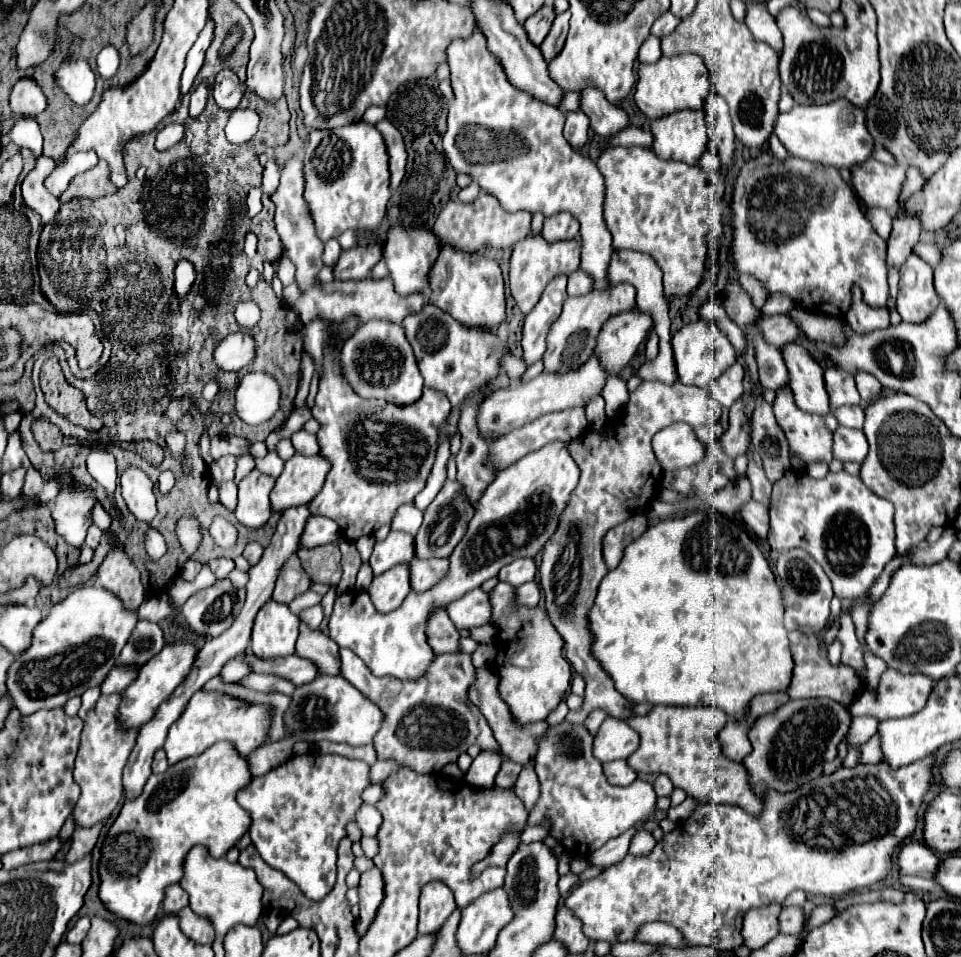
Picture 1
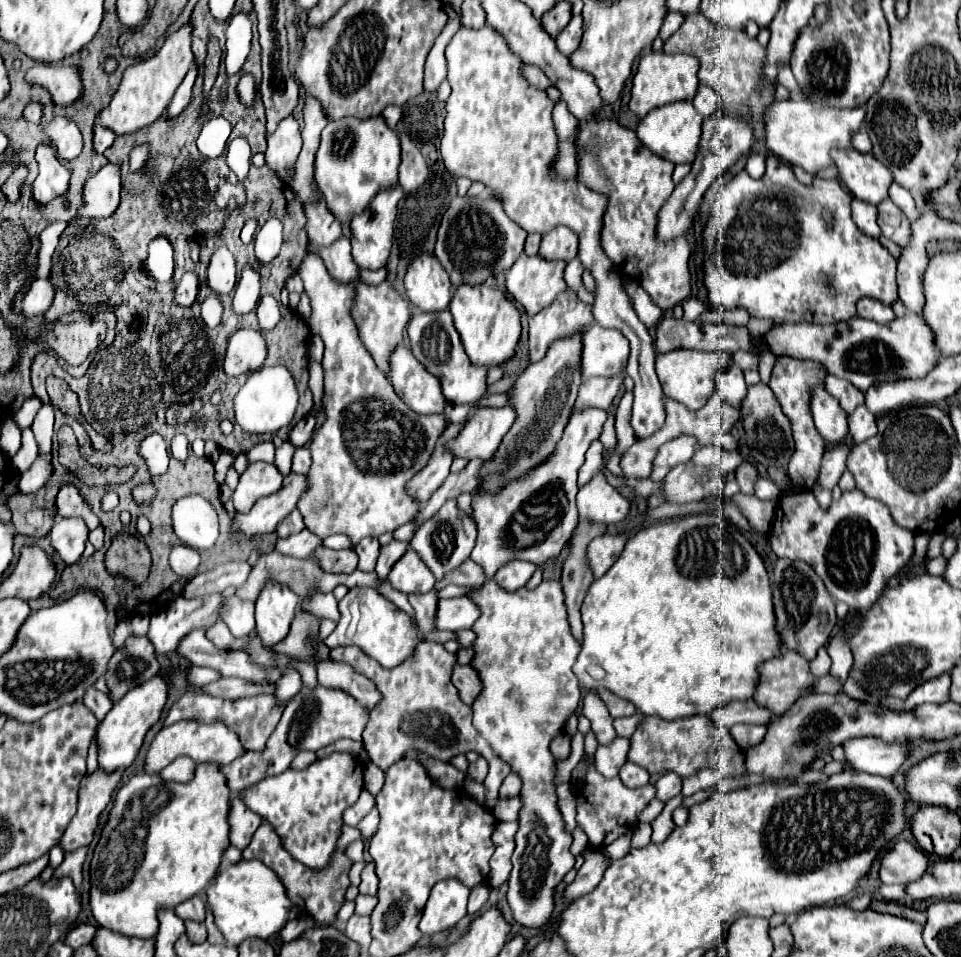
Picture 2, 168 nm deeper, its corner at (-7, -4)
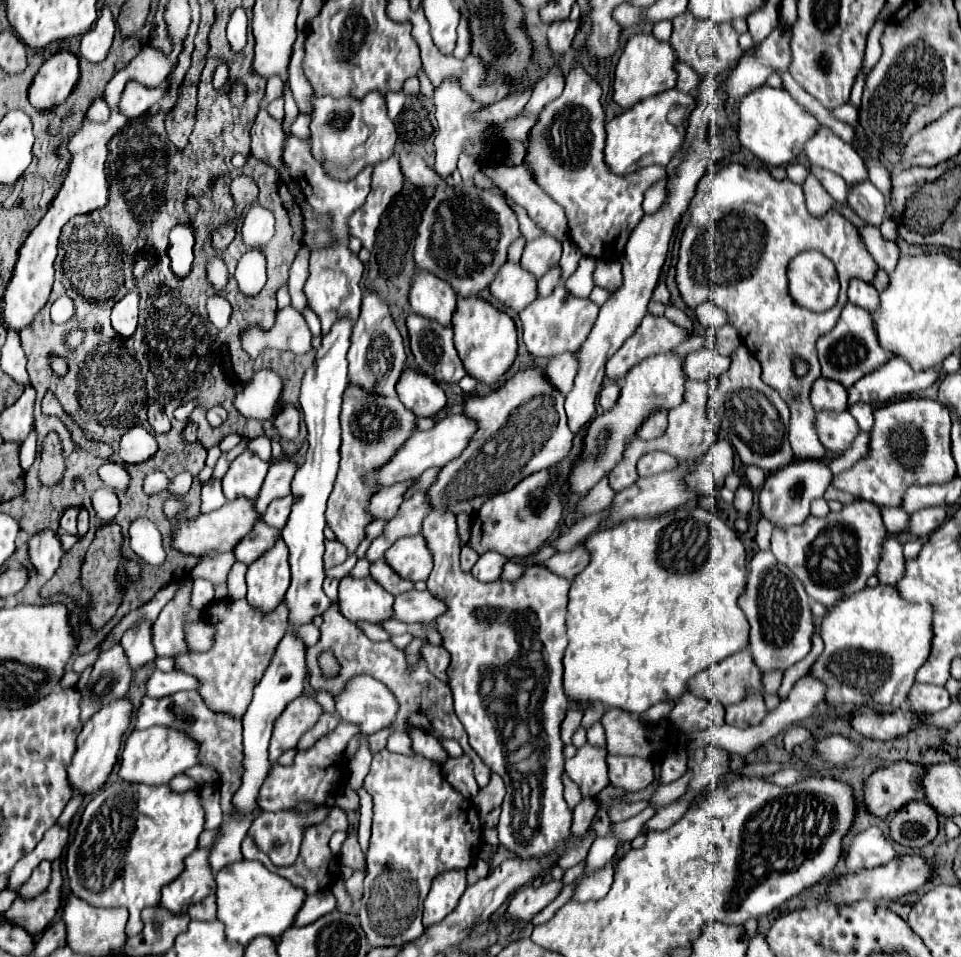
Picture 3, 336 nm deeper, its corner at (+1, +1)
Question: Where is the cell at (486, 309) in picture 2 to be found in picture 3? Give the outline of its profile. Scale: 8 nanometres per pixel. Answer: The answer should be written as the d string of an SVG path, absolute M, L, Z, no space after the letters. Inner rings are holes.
M481 297L459 299L459 307L455 307L453 333L455 333L455 349L467 373L481 383L487 385L497 383L517 357L517 329L513 319L505 311L493 307L489 301Z

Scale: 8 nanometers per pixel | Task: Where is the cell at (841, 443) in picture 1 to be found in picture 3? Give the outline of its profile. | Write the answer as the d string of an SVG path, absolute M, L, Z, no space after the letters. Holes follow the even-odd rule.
M805 459L805 461L793 461L787 467L767 475L761 495L759 495L759 509L761 515L765 515L771 523L787 527L787 525L799 525L809 515L809 505L813 499L823 497L831 483L831 469L823 461Z

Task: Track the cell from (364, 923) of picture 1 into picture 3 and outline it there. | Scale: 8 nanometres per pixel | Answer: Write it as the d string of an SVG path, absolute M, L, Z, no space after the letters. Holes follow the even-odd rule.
M347 837L339 853L339 863L351 867L353 871L365 871L365 855L357 843L357 837Z

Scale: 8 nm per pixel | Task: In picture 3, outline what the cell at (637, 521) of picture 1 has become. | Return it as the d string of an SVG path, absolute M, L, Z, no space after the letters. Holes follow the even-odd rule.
M581 543L571 551L565 553L555 553L551 559L545 561L545 567L569 581L575 579L577 573L581 573L587 567L587 561L591 561L591 553L587 551L587 547Z

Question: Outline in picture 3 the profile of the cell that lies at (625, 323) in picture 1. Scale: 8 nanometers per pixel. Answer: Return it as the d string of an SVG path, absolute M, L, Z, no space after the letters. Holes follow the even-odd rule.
M577 351L567 353L567 355L555 355L547 361L547 377L561 393L571 391L577 371L579 371Z

